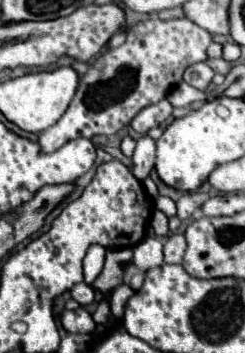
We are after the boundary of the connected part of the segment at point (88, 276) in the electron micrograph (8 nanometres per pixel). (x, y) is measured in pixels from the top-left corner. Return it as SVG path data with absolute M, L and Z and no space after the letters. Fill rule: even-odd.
M90 245L88 247L88 253L82 261L84 265L84 281L90 285L102 271L104 267L104 255L106 255L106 249L102 245Z

